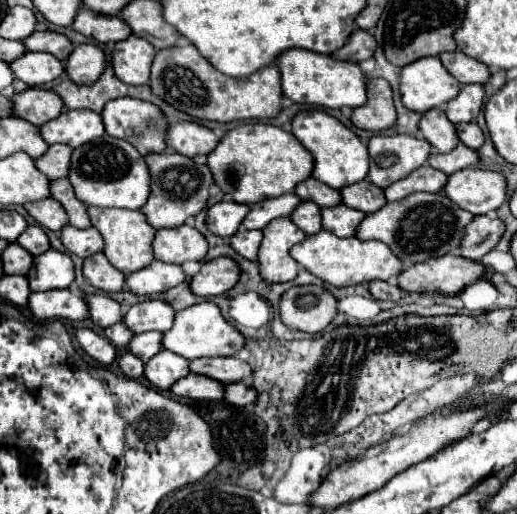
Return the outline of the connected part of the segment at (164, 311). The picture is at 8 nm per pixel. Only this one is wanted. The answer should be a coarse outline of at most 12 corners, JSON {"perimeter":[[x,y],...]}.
{"perimeter":[[145,300],[125,314],[135,332],[165,332],[175,310],[163,300]]}

